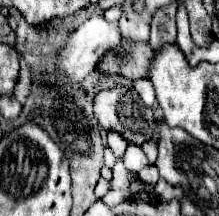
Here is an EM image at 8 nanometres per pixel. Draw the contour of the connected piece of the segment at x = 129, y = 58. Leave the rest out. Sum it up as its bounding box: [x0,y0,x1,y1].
[98,39,152,79]

